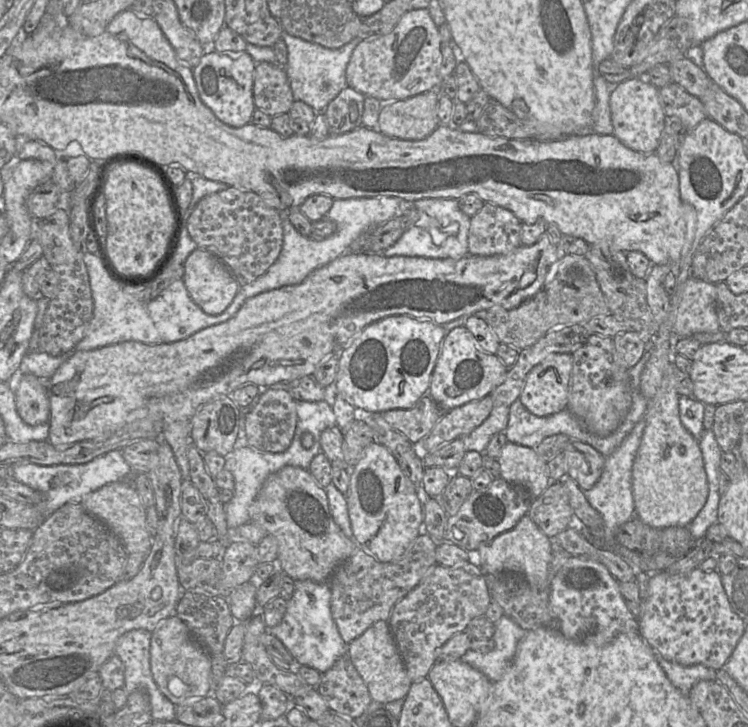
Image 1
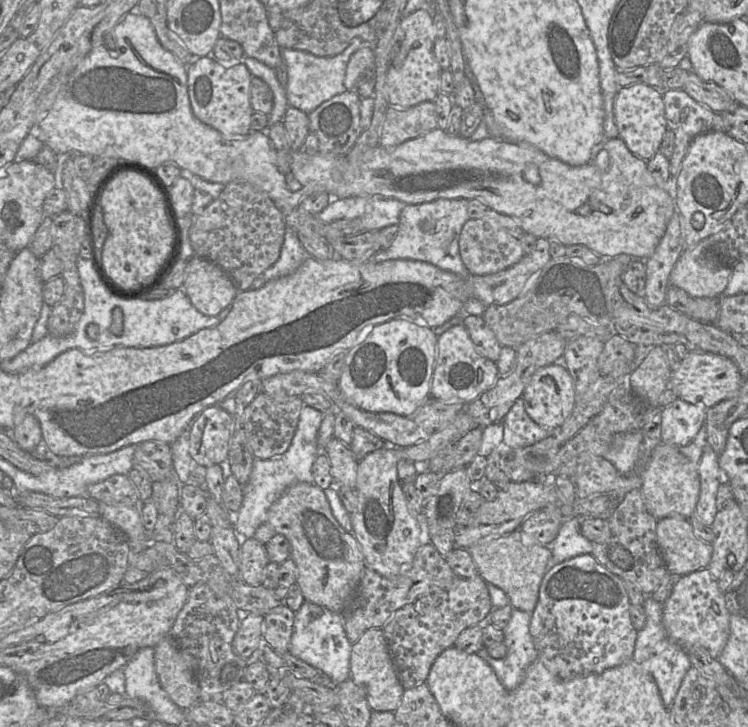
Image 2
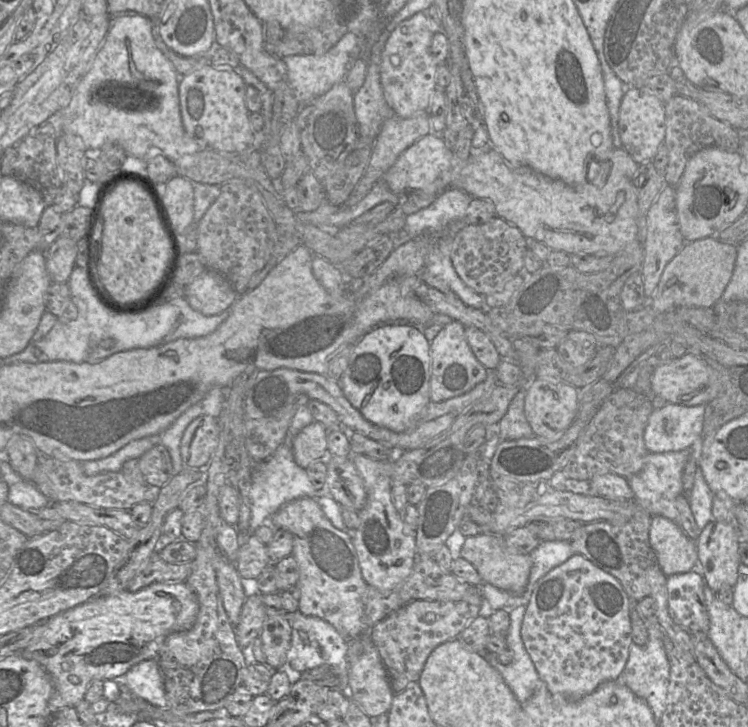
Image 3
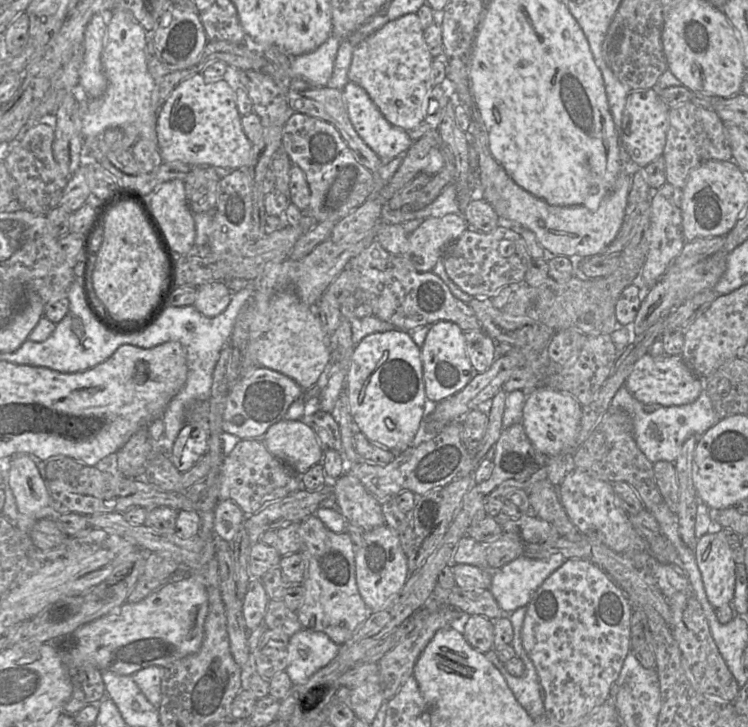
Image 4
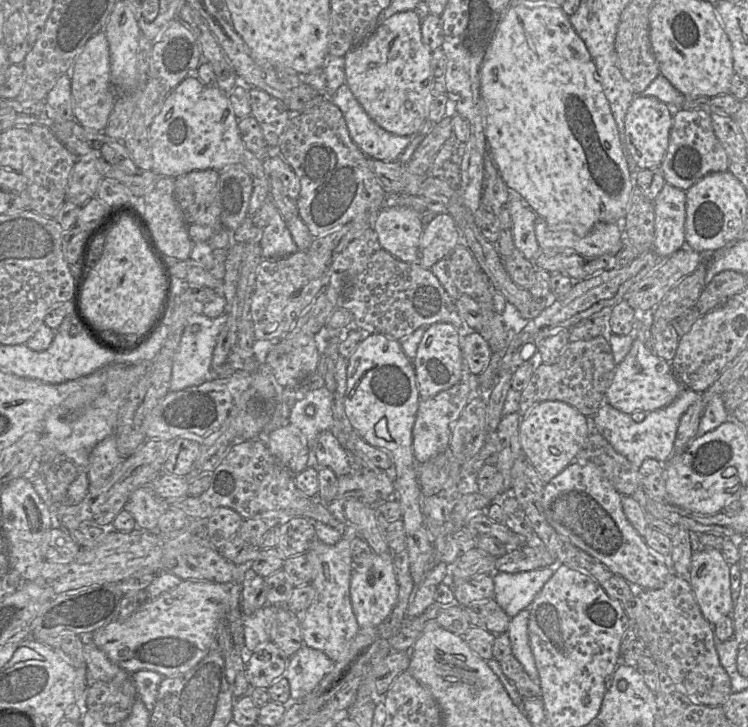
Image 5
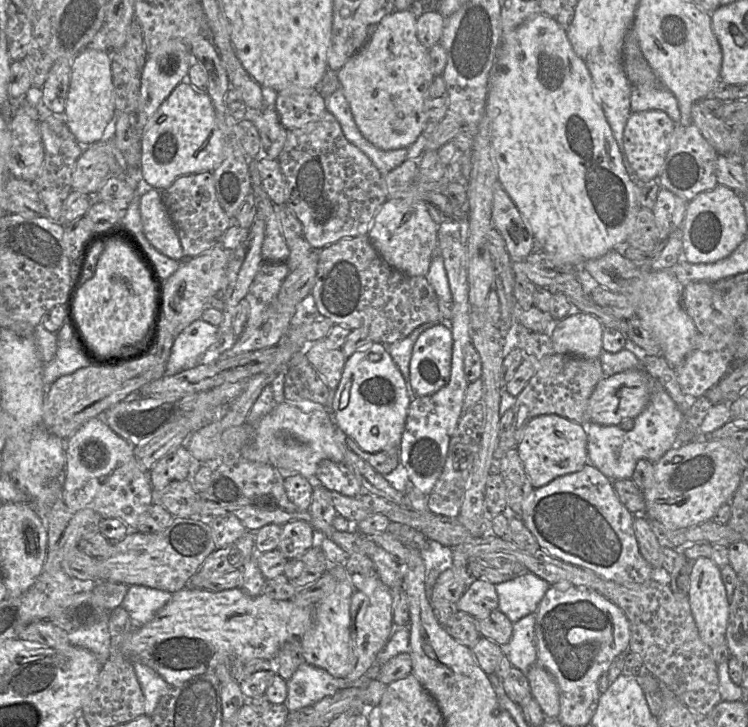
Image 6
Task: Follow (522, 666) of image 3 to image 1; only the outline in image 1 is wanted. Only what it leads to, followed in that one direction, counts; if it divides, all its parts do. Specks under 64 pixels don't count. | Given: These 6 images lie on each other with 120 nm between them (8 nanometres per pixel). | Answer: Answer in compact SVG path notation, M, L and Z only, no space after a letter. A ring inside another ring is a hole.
M506 615L495 622L494 626L493 650L482 653L469 649L461 657L461 660L482 672L491 682L497 682L503 677L516 654L520 640L527 632Z

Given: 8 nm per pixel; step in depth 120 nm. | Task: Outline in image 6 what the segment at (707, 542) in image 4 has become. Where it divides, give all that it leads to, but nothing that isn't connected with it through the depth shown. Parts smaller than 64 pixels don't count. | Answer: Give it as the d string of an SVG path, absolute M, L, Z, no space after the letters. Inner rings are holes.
M711 558L695 560L689 574L689 602L700 638L711 649L725 642L729 618L729 599L721 577L721 570Z

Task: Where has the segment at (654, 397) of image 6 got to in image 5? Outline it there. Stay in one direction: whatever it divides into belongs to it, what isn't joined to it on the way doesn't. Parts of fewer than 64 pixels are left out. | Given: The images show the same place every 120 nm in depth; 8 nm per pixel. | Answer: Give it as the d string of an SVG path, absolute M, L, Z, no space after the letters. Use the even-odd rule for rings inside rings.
M681 386L680 392L673 402L663 408L648 412L641 422L635 422L631 418L631 414L621 412L605 402L591 419L592 430L601 433L613 448L625 456L636 469L639 469L647 458L666 462L671 456L674 456L674 442L680 419L700 394L686 386Z

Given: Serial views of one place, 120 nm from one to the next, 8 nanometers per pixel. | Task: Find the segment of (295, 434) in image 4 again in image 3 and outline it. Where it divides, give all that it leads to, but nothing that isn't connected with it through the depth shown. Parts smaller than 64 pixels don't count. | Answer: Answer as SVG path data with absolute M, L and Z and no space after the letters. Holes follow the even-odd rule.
M314 421L304 427L293 440L295 462L307 469L318 460L325 460L328 455L328 430L320 422Z

